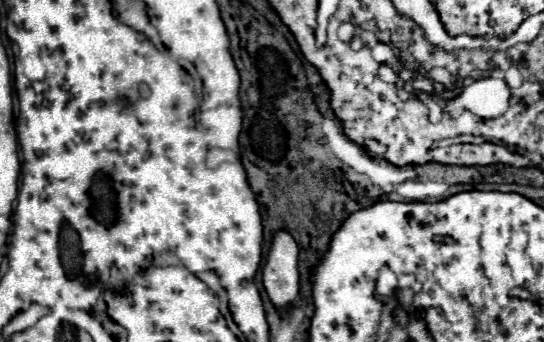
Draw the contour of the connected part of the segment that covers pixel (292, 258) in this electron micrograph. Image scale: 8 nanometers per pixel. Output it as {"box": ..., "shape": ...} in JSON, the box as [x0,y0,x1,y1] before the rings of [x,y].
{"box":[262,230,298,308],"shape":[[[278,230],[262,270],[264,288],[278,308],[288,308],[298,296],[298,280],[298,244],[286,230]]]}

